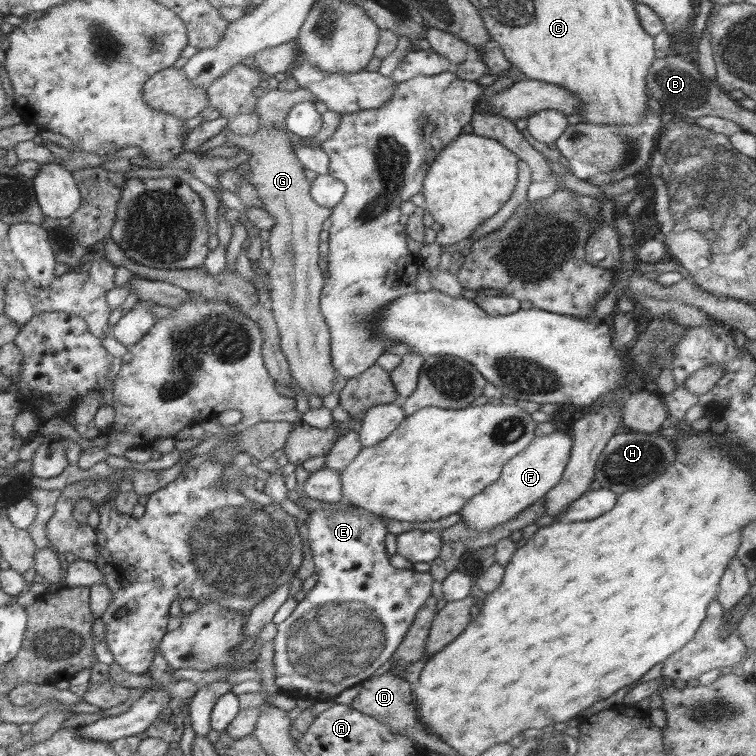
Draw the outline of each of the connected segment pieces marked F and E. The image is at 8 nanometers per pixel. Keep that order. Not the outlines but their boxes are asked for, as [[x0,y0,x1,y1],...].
[[460,430,572,532],[272,505,434,702]]

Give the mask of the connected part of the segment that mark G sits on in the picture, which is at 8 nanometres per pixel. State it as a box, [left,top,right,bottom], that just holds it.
[222,86,338,398]

